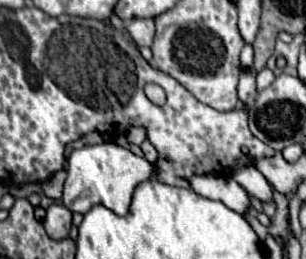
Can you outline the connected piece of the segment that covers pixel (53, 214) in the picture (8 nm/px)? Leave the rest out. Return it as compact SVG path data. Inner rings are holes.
M52 204L46 210L46 218L44 218L44 226L50 238L54 240L64 240L70 234L72 228L72 212L66 206L60 204Z

